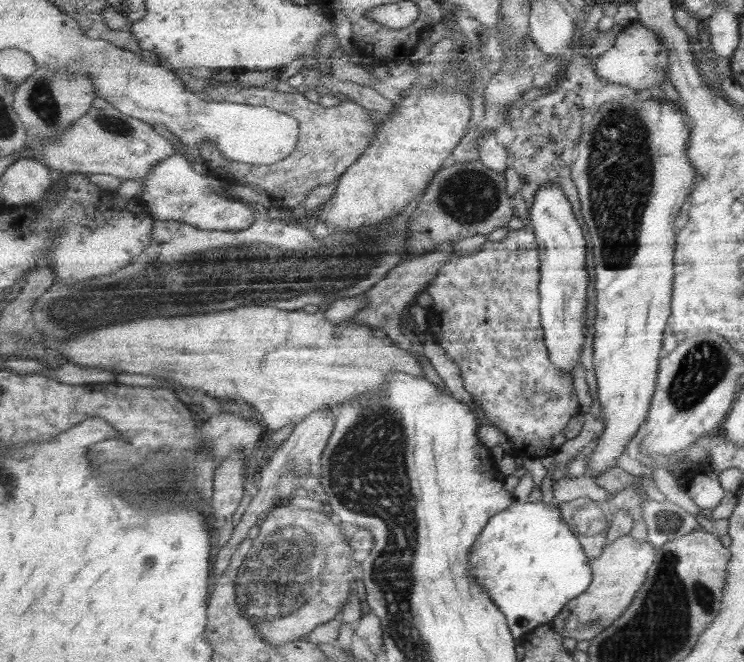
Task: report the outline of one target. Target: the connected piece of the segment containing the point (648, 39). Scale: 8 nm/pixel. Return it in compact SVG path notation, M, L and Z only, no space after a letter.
M640 21L622 27L614 45L594 60L595 73L605 80L629 86L636 93L647 98L663 98L661 82L669 80L669 58L667 48L656 33Z

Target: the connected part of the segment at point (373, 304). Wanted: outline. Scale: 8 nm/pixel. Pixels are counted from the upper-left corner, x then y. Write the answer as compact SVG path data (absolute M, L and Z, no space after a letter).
M453 240L453 242L445 242L444 244L437 246L437 249L431 253L412 258L411 260L406 259L402 264L392 267L389 275L368 291L367 307L363 308L352 320L354 323L370 325L374 329L384 328L388 336L392 340L395 340L395 343L398 346L413 355L416 355L421 360L422 369L426 372L426 376L424 376L425 379L436 384L442 391L446 391L447 389L444 380L437 372L434 363L428 358L428 355L426 353L420 354L420 352L414 348L412 338L407 337L402 322L406 311L416 302L416 298L420 296L419 294L426 291L431 285L431 282L436 280L438 273L443 269L443 266L446 263L449 263L452 260L452 257L456 252L457 242Z

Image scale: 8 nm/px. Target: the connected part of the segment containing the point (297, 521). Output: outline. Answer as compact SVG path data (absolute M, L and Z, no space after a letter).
M288 503L275 506L268 518L260 522L260 533L235 580L243 613L252 619L272 646L284 646L288 642L306 638L320 625L343 614L356 589L356 576L350 569L352 558L354 547L350 546L342 525L336 524L327 510L293 510Z

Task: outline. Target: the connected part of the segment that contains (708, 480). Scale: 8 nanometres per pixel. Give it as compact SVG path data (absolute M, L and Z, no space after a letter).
M714 470L696 473L696 476L688 483L686 493L706 512L716 508L726 494Z

